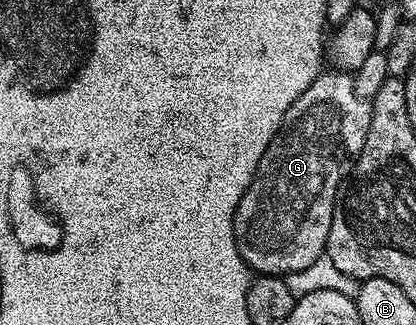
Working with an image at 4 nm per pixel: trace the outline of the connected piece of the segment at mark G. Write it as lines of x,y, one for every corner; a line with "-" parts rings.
320,72
319,78
291,104
283,120
283,126
276,131
275,138
267,144
265,155
261,155
259,166
255,172
255,178
251,180
249,187
245,191
245,195
239,200
239,209
235,213
235,242
237,243
237,251
241,255
241,259
246,263
247,268
256,274
286,275
301,271
302,268
309,267
315,259
325,253
327,240
329,239
329,227
331,226
333,211
335,210
335,199
340,192
341,182
344,180
343,157
348,157
348,159
358,157
361,147
365,143
365,135
369,131
369,123
371,122
370,104
366,100
359,98
356,91
354,91
354,79
350,72
327,72

